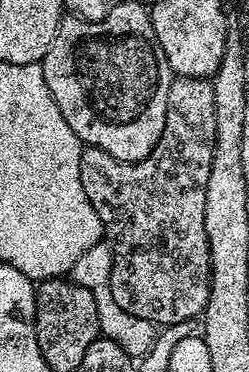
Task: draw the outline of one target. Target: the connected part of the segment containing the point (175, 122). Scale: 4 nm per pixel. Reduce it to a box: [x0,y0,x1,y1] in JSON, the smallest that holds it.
[80,76,216,326]

